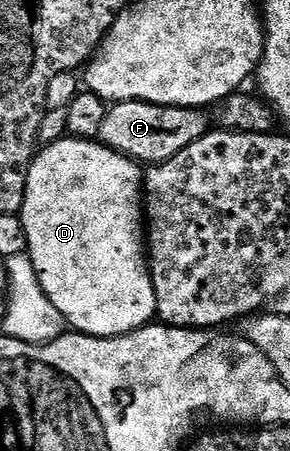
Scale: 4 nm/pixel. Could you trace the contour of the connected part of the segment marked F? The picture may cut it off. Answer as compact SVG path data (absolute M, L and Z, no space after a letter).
M127 101L112 104L103 117L100 142L121 155L128 155L138 165L162 163L175 153L187 149L199 137L211 130L211 119L204 110L196 107L164 107L143 101Z

